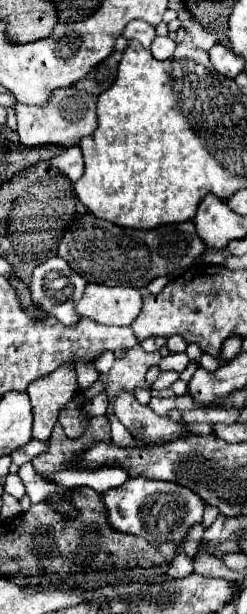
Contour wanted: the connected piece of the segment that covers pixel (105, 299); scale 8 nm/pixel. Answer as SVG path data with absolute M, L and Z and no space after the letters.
M88 283L76 313L102 325L130 325L142 309L142 295L136 287L108 287Z

